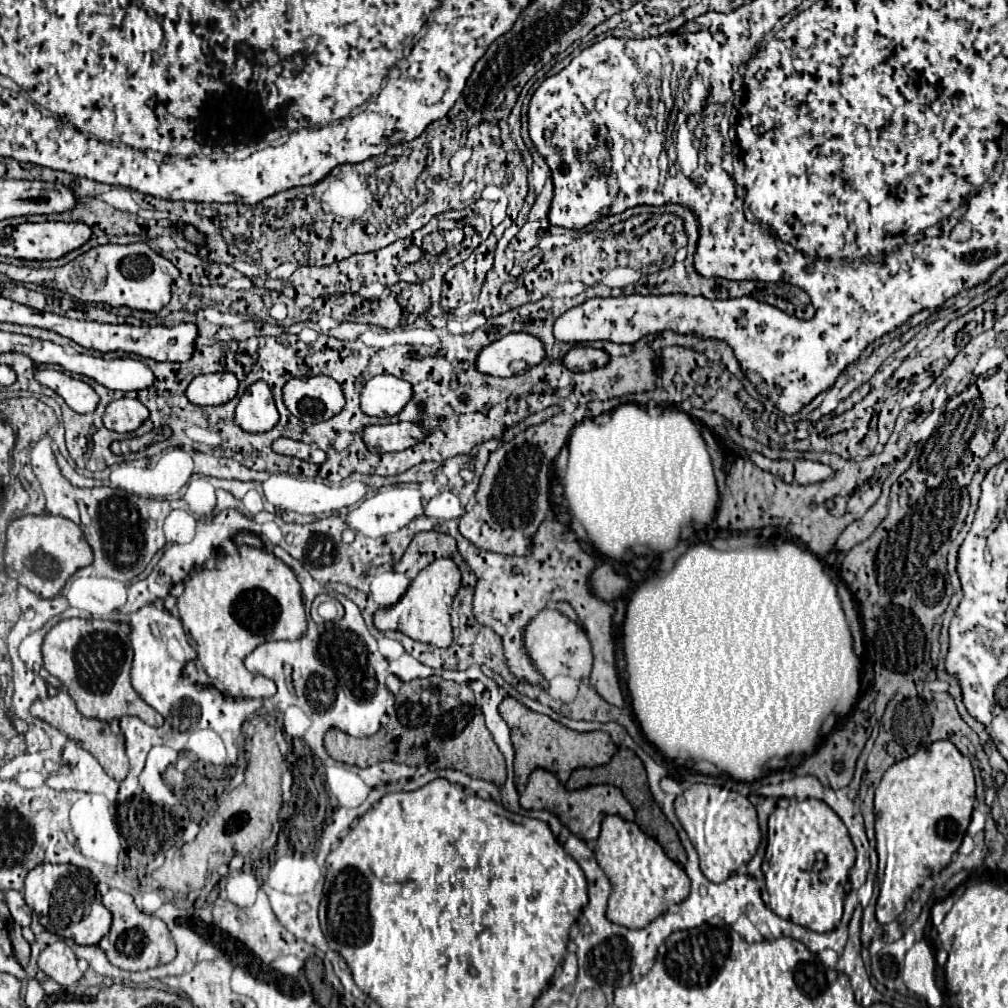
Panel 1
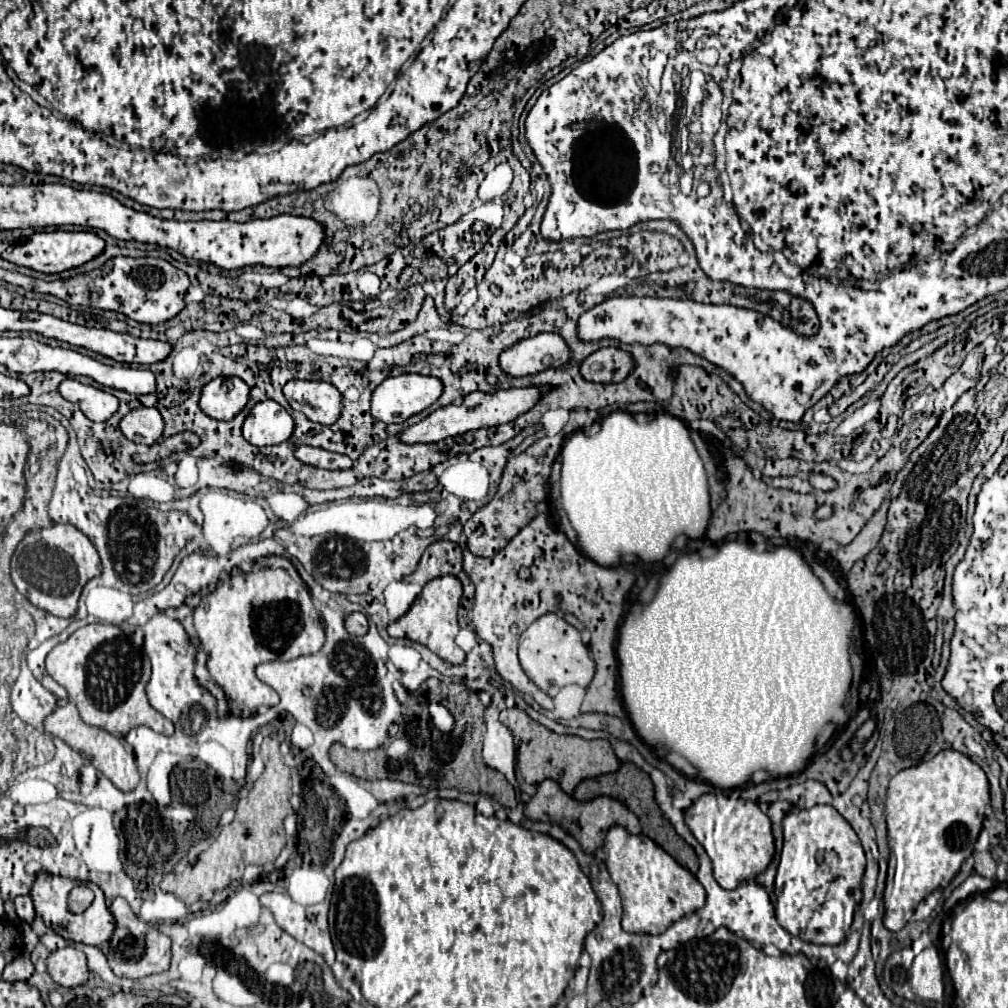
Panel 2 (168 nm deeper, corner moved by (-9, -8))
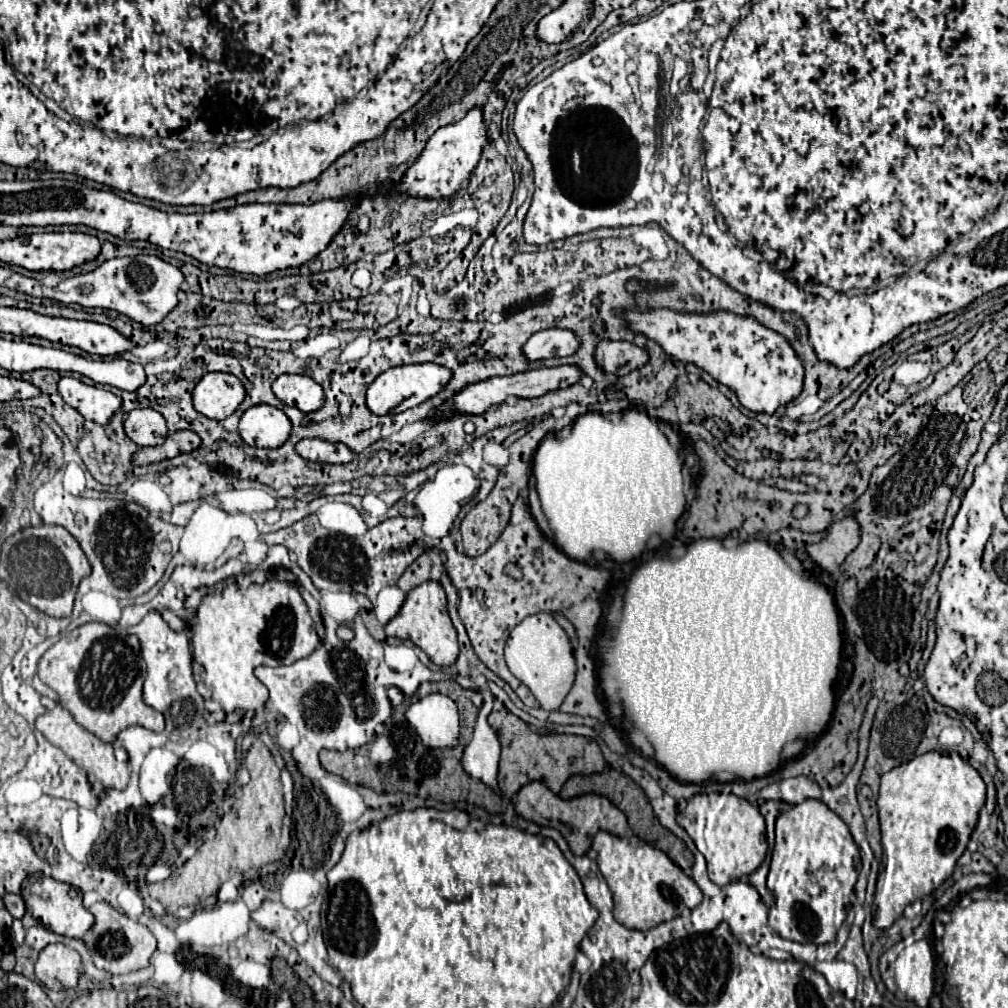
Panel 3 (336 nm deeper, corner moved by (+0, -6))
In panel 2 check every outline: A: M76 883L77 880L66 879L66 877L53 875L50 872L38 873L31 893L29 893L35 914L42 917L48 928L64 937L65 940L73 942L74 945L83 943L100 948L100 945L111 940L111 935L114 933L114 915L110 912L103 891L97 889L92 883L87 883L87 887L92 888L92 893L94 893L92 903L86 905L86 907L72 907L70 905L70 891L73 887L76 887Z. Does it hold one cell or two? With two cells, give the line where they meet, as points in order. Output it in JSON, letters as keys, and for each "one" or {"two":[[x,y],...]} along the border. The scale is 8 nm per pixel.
{"A":"one"}

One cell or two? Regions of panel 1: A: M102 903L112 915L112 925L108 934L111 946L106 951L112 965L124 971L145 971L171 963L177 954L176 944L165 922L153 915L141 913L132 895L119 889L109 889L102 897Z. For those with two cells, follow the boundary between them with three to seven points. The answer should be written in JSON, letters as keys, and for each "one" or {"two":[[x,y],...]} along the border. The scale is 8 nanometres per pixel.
{"A":"one"}

